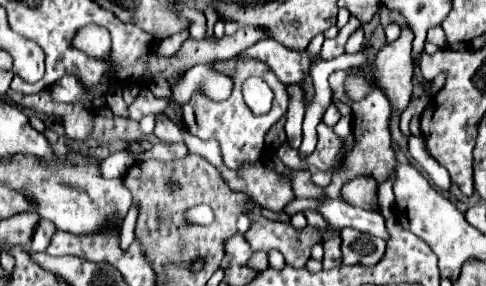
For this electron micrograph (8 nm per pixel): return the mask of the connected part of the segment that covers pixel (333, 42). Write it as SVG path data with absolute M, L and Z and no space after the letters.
M350 18L350 22L340 30L340 34L336 38L325 39L322 44L322 52L320 52L320 58L324 60L332 60L332 58L338 58L340 54L344 54L344 46L346 46L346 40L350 38L350 34L356 30L356 26L360 26L358 20Z

